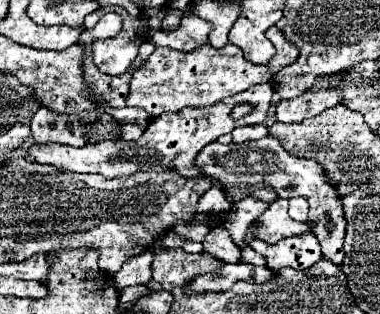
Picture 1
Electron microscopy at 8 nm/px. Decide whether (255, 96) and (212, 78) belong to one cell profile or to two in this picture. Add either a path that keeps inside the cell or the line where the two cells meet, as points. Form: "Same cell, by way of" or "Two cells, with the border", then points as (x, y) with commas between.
Two cells, with the border (169, 112), (178, 112), (186, 107), (209, 107), (218, 103), (218, 101), (223, 101), (226, 97), (237, 95), (254, 85), (272, 82)

